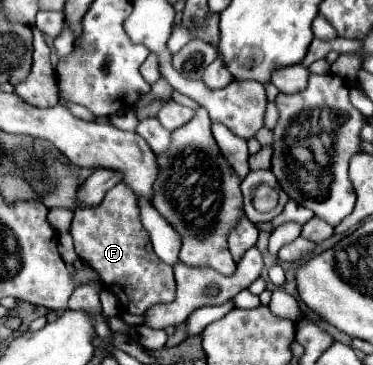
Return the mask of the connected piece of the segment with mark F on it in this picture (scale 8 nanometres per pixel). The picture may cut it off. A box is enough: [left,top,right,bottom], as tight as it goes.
[72,183,176,315]

